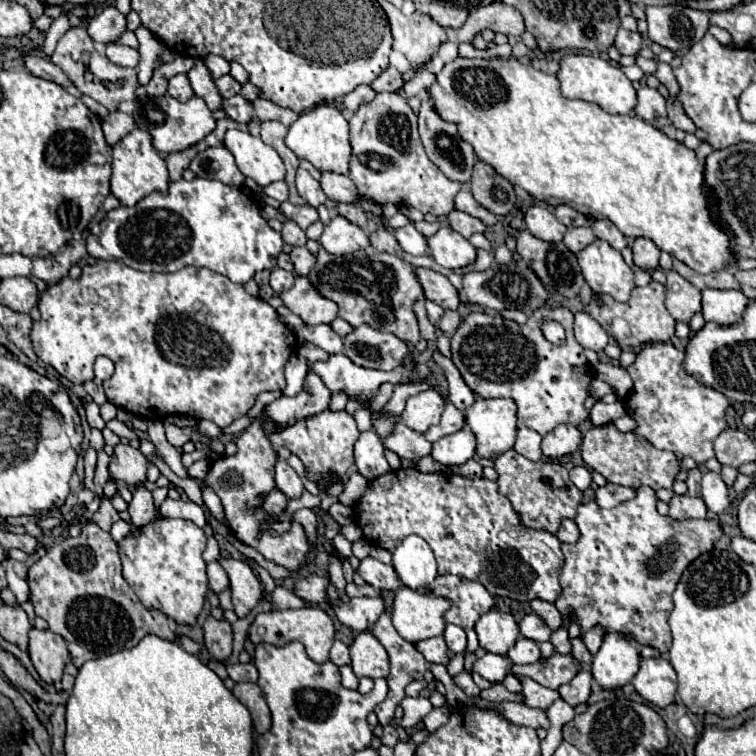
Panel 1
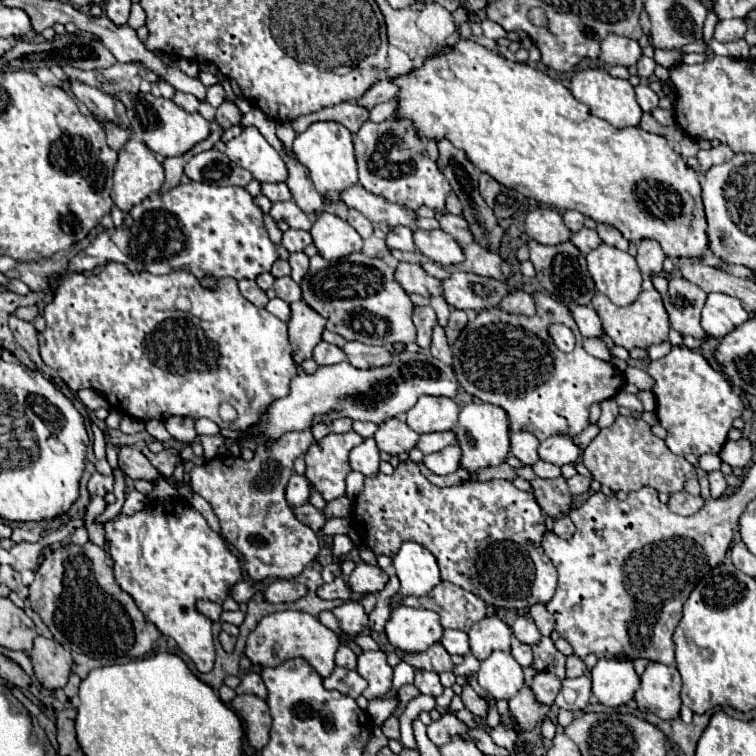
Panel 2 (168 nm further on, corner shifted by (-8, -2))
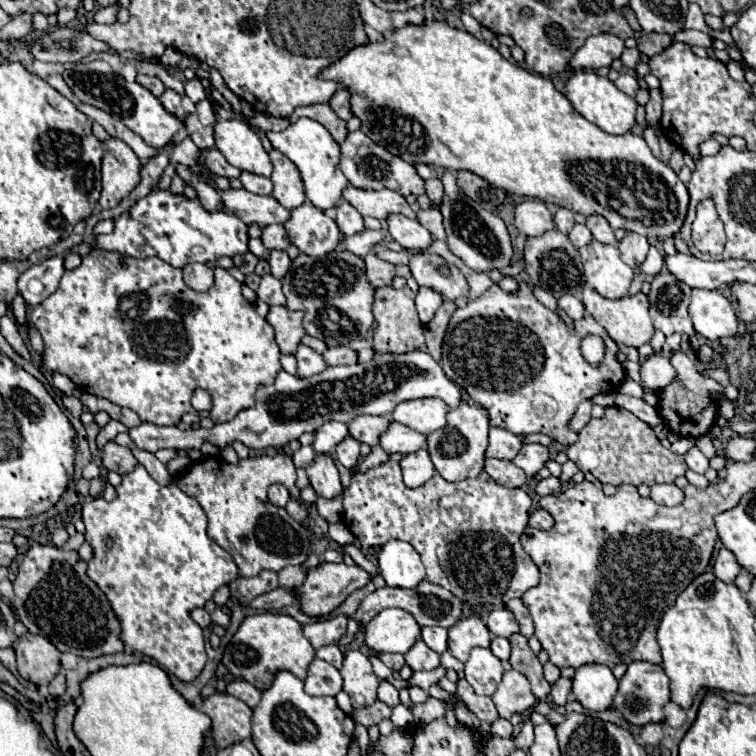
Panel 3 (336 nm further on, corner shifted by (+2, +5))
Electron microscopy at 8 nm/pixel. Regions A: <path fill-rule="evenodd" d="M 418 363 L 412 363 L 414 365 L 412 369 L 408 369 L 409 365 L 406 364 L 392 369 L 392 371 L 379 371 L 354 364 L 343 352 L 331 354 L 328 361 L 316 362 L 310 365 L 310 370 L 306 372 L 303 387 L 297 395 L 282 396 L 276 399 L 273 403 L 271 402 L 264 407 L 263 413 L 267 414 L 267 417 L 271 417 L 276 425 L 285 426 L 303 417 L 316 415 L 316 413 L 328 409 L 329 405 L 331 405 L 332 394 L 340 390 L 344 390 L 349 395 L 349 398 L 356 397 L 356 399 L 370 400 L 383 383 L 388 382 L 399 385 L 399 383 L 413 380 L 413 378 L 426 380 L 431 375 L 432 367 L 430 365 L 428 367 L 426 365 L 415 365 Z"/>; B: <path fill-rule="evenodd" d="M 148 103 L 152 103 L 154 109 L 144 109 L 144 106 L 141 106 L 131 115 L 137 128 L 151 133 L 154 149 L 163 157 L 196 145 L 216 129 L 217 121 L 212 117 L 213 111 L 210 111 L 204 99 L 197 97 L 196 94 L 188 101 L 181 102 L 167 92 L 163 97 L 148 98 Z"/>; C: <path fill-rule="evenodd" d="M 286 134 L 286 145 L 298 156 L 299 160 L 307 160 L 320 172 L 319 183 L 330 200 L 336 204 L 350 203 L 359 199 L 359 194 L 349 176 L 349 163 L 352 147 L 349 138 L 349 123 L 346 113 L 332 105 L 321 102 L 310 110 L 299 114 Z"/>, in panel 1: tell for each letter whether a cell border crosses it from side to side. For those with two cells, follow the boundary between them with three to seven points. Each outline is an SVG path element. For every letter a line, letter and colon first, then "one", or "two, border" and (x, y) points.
A: two, border (310, 369), (320, 377), (327, 388), (333, 393)
B: one
C: two, border (321, 172), (323, 170), (334, 170), (342, 174), (348, 174)

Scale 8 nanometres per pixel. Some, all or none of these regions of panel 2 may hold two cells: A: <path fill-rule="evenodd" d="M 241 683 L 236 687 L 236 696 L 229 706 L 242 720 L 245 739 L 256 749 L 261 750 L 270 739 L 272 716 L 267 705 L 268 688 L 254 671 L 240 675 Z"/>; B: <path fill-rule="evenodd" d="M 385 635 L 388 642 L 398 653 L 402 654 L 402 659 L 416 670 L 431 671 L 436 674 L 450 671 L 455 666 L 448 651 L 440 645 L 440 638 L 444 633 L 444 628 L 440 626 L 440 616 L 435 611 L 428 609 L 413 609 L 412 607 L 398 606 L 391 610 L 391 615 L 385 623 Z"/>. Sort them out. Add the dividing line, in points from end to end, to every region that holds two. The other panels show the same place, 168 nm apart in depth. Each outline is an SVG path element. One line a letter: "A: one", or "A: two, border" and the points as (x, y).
A: two, border (237, 694), (254, 694), (266, 701)
B: two, border (439, 642), (434, 642), (421, 652), (401, 653)

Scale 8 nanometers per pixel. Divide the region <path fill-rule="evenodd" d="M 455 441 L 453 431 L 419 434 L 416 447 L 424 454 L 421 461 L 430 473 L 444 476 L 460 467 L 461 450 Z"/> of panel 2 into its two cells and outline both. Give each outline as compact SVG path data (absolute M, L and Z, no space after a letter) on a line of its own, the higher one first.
M441 431L434 433L419 434L416 442L418 450L422 451L424 455L430 453L437 453L442 451L444 447L455 444L456 436L453 431Z
M452 444L444 447L442 451L438 451L437 453L424 455L421 461L430 473L444 476L454 473L460 467L460 455L460 446Z

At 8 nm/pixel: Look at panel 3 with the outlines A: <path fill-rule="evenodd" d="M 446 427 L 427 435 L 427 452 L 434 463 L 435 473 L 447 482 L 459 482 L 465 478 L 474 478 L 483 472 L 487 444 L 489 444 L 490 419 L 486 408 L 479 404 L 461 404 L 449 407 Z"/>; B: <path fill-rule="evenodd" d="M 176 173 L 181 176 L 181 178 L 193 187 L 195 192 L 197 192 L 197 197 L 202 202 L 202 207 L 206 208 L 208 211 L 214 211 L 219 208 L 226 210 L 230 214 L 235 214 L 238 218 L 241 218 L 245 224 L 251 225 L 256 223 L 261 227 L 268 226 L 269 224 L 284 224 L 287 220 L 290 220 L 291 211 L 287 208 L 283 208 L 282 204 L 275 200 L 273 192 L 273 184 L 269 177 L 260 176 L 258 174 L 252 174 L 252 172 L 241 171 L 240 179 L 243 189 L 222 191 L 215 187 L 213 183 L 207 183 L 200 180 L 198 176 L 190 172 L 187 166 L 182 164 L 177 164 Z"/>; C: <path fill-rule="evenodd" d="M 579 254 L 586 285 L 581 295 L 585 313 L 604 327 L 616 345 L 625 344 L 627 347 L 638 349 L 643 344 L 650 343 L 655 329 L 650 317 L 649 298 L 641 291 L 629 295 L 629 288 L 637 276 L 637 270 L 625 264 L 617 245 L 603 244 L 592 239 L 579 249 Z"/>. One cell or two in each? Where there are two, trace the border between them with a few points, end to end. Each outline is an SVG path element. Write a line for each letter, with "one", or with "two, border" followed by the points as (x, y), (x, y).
A: one
B: two, border (243, 189), (245, 188), (253, 193), (271, 195)
C: two, border (586, 286), (593, 287), (603, 297), (610, 299), (618, 299), (628, 295)

